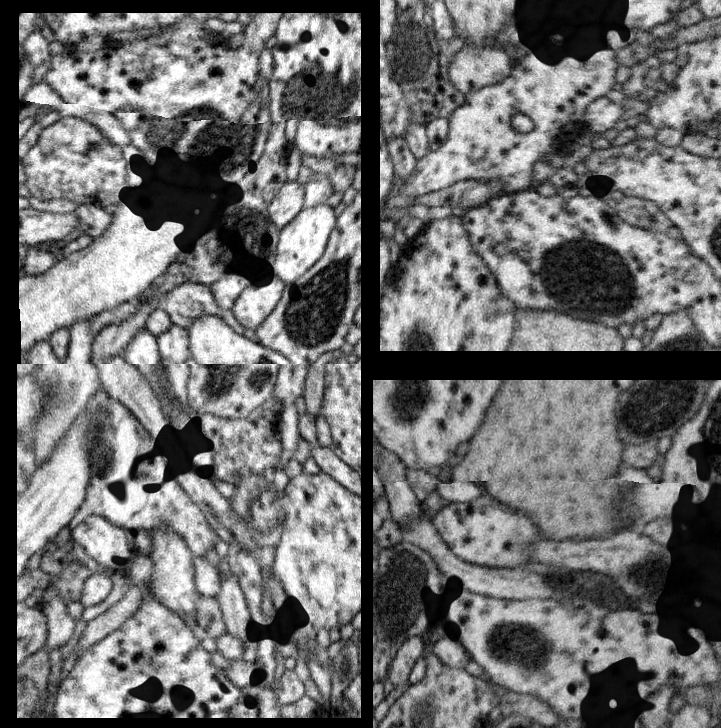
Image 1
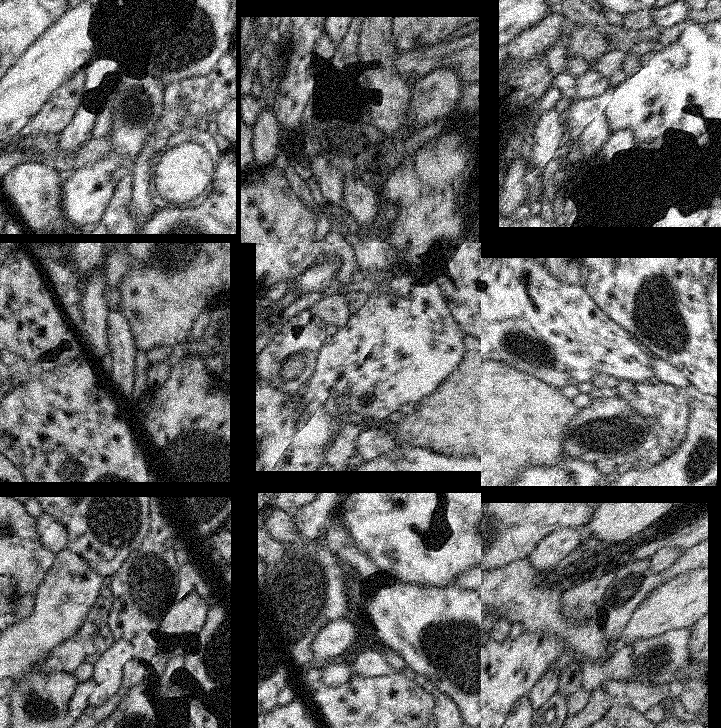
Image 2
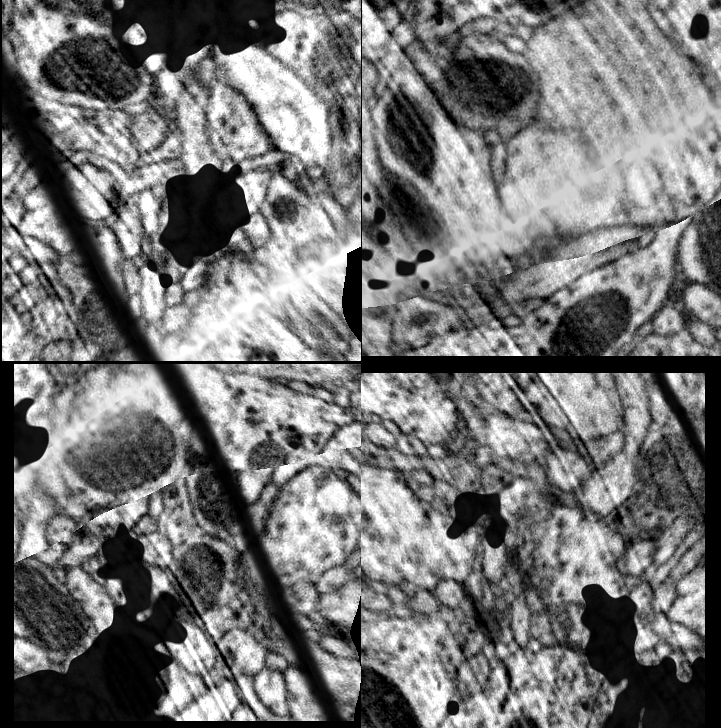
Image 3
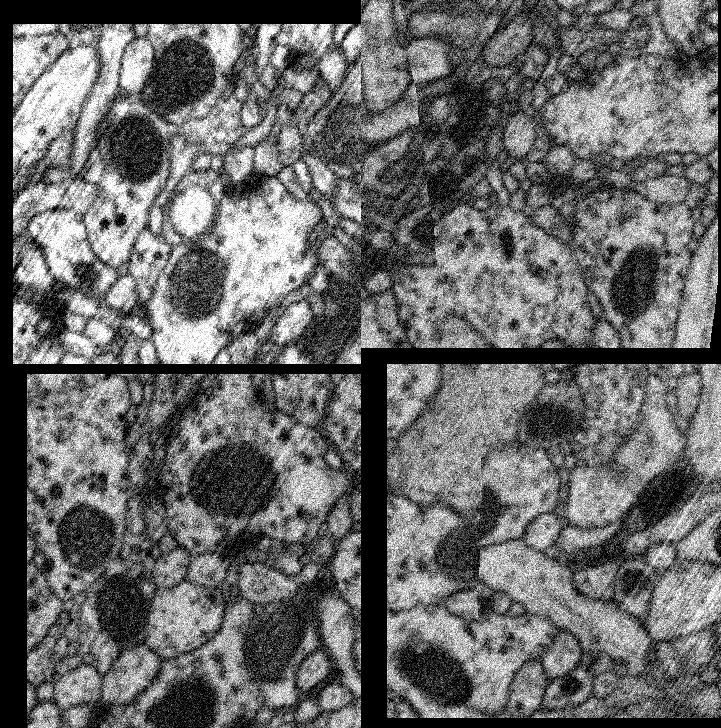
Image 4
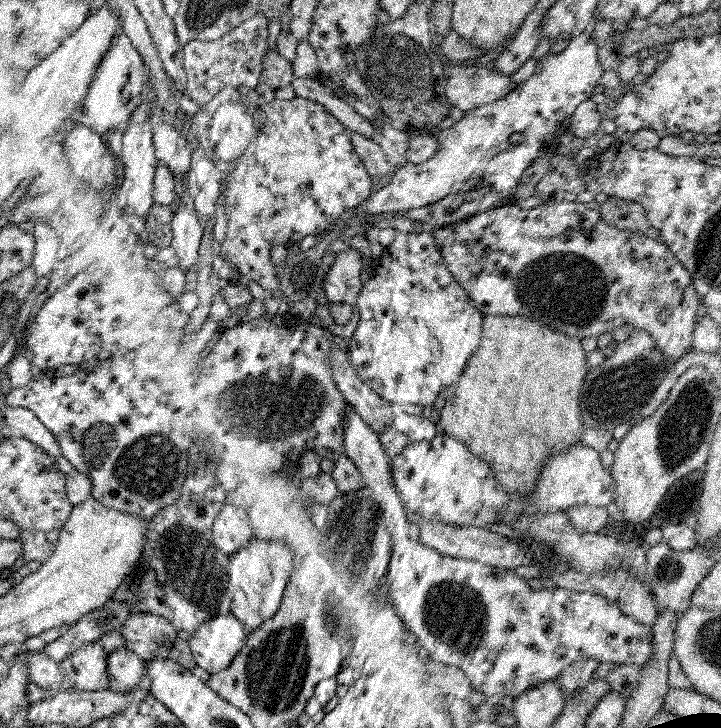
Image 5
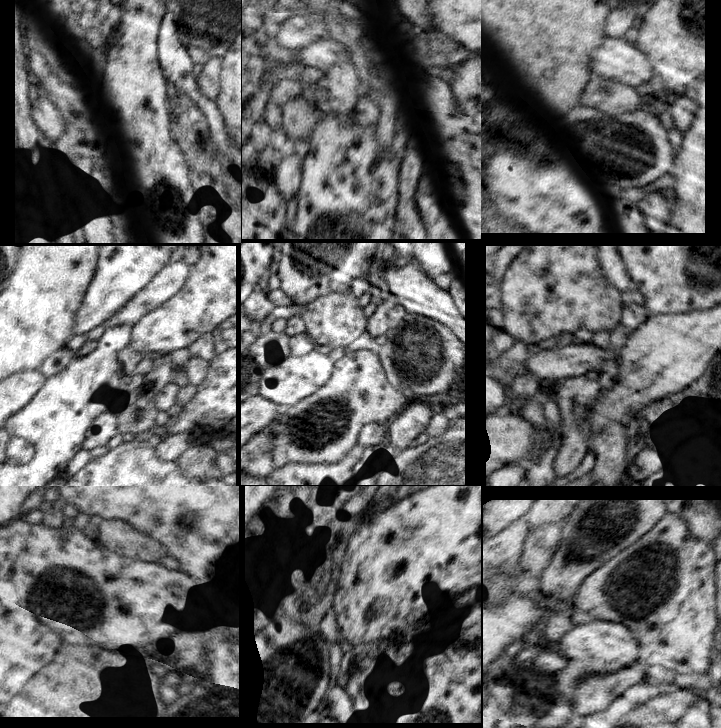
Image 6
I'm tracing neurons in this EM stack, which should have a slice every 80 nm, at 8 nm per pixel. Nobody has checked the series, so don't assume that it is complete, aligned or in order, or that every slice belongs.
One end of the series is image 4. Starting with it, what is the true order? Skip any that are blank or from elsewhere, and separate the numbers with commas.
4, 2, 3, 5, 1, 6

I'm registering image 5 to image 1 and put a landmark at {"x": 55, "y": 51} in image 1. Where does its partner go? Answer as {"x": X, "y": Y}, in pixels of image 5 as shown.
{"x": 41, "y": 373}

